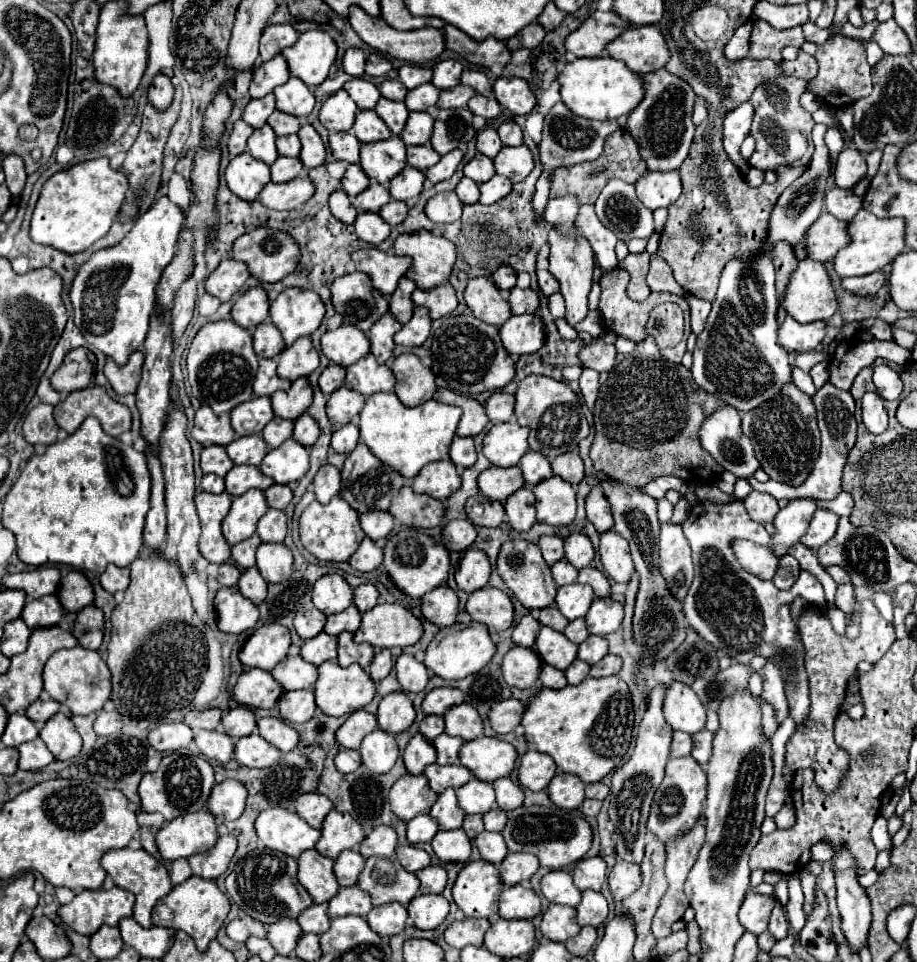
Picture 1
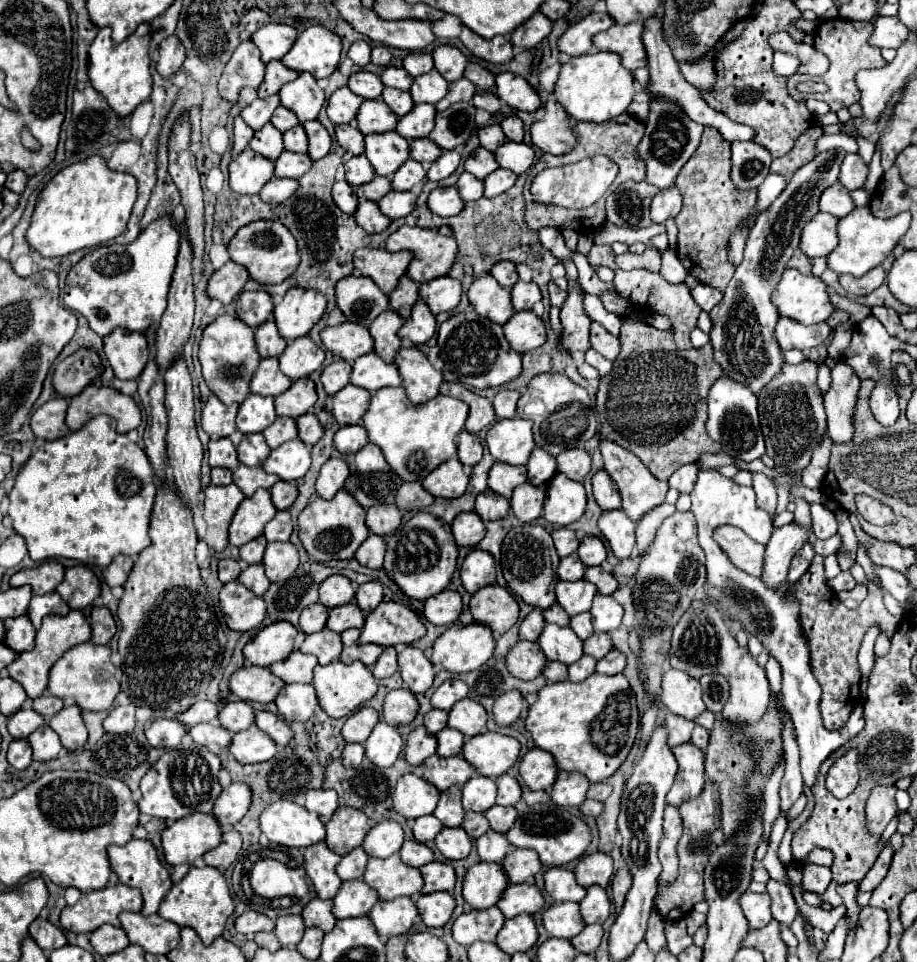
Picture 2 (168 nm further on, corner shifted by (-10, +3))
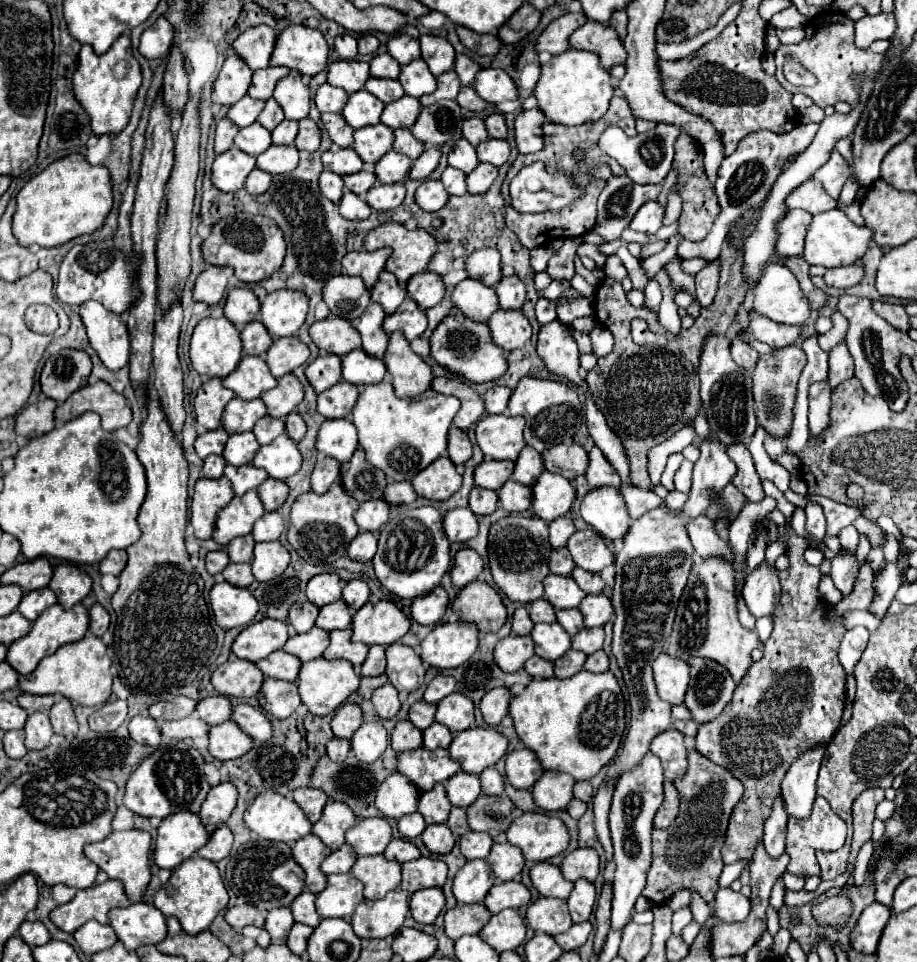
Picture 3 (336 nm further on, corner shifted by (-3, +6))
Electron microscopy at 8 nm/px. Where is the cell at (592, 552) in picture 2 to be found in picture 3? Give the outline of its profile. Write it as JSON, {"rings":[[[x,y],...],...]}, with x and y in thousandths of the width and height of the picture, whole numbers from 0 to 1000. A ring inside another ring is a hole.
{"rings":[[[648,550],[628,552],[619,562],[619,573],[626,585],[639,594],[656,594],[670,583],[670,577],[659,567],[659,560]]]}

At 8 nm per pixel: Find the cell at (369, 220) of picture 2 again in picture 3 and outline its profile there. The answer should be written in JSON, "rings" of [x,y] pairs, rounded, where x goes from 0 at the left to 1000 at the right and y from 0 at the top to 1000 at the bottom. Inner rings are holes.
{"rings":[[[379,199],[375,201],[375,205],[371,209],[371,223],[375,228],[395,230],[395,228],[401,228],[403,221],[406,221],[406,217],[397,207],[393,207],[393,205],[388,205],[386,201],[379,201]]]}

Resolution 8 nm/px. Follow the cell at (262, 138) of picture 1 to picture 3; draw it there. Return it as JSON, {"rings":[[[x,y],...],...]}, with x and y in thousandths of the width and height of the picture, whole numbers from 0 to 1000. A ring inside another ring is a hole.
{"rings":[[[275,128],[273,132],[262,134],[260,142],[255,144],[255,151],[260,151],[260,155],[264,155],[266,159],[281,163],[297,151],[294,136],[288,134],[284,128]]]}

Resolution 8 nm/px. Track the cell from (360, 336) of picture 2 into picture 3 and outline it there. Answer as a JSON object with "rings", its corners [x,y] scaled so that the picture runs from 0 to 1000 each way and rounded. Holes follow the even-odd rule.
{"rings":[[[353,332],[338,340],[338,350],[347,363],[364,369],[377,369],[393,361],[393,346],[377,332]]]}

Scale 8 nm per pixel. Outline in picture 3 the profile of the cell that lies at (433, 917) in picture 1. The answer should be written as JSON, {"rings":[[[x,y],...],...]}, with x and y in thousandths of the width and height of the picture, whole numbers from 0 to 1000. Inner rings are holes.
{"rings":[[[458,924],[447,932],[447,947],[456,959],[473,959],[484,943],[482,924]]]}

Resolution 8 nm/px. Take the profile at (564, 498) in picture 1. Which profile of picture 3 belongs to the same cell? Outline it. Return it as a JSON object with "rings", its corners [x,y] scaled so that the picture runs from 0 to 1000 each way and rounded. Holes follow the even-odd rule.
{"rings":[[[593,490],[580,506],[580,531],[595,544],[617,535],[628,519],[624,502],[606,492]]]}

